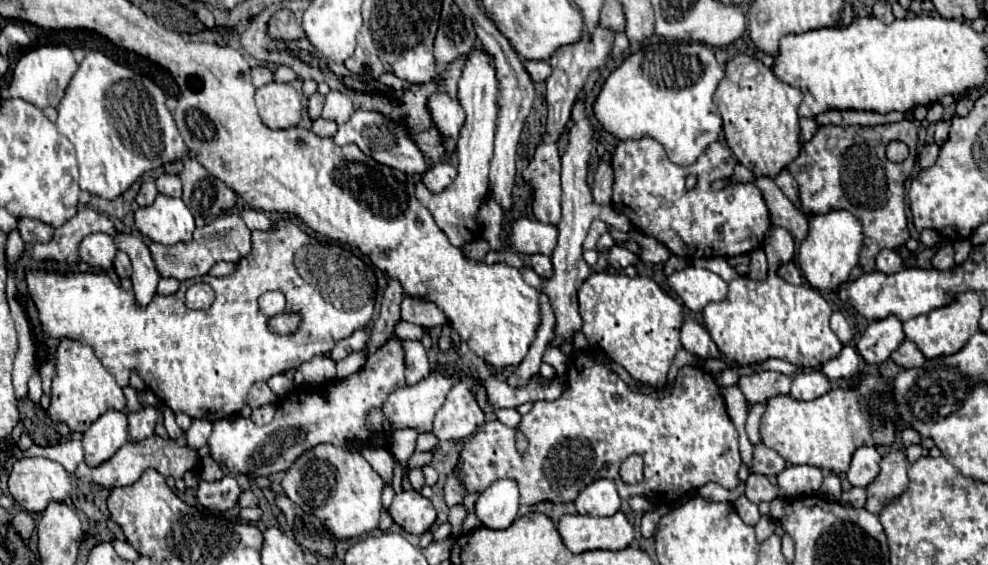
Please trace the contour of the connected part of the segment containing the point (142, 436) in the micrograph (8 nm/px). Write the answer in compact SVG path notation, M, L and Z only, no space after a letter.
M159 406L153 408L143 408L139 412L127 414L129 420L129 440L131 442L139 442L139 440L147 440L153 436L155 424L159 418Z

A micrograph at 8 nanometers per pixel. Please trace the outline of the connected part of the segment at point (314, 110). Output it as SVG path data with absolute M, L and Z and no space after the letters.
M315 92L315 94L309 98L309 102L307 102L307 112L309 112L309 116L311 116L313 120L317 120L317 118L321 116L323 100L325 100L325 96L319 94L319 92Z

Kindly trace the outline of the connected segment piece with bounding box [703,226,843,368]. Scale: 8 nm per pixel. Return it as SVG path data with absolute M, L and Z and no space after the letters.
M771 226L763 244L769 272L765 280L733 280L721 302L711 302L703 310L703 322L725 360L739 366L761 364L769 358L787 360L799 368L819 368L839 356L843 344L829 328L831 306L823 302L819 290L803 290L785 282L777 270L793 260L795 240L789 230Z

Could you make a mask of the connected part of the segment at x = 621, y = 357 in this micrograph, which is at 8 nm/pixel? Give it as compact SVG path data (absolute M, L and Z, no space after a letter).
M593 272L579 288L579 312L583 318L583 334L591 346L601 348L611 360L623 366L635 380L641 384L663 388L667 384L667 374L671 362L681 348L679 332L685 322L683 306L665 294L651 278L645 276L623 276L623 274L607 274L607 272Z

